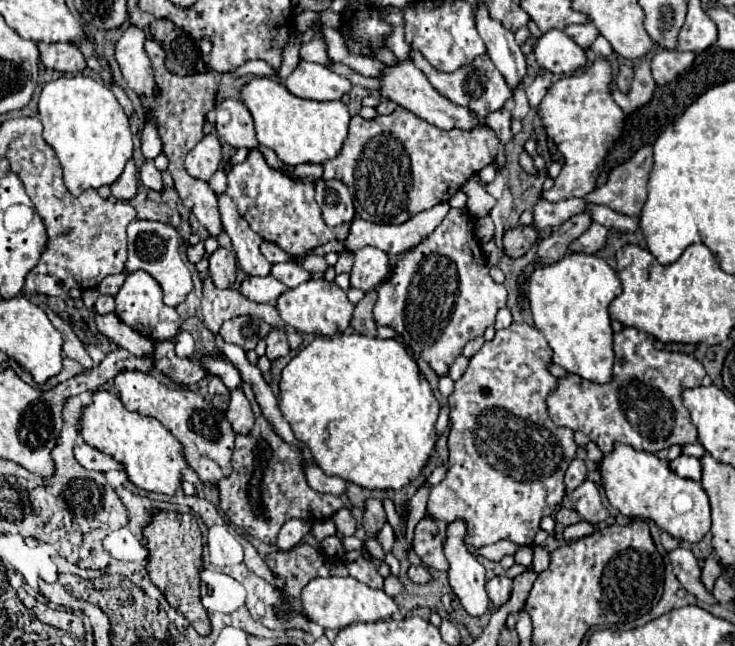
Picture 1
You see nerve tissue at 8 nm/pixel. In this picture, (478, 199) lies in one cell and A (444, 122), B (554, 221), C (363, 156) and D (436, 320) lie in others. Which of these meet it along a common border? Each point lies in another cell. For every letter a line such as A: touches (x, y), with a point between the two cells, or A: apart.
A: apart
B: apart
C: touches (467, 180)
D: touches (470, 214)

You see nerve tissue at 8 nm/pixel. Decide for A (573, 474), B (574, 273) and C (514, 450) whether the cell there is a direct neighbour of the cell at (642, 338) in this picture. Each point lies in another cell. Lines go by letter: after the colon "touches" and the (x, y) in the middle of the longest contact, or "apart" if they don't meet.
A: apart
B: touches (610, 371)
C: touches (549, 414)

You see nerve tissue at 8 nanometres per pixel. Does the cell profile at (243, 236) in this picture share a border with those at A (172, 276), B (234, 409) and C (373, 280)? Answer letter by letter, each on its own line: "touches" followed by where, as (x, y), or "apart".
A: apart
B: apart
C: apart

